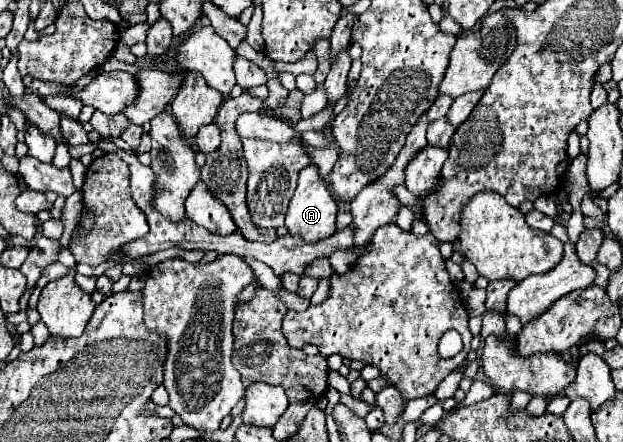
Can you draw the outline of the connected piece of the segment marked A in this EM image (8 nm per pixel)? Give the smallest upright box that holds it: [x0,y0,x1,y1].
[286,166,336,242]

